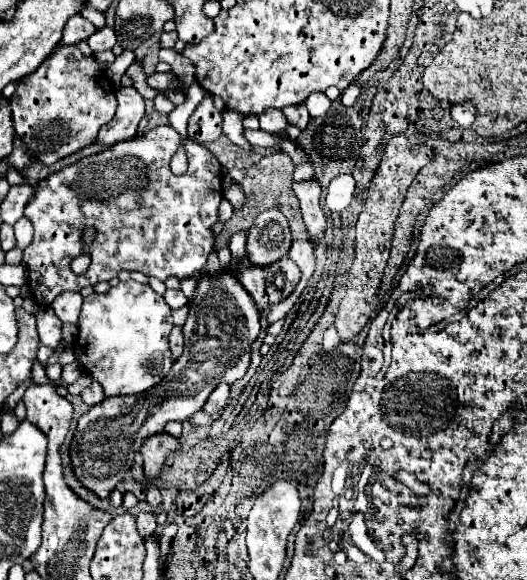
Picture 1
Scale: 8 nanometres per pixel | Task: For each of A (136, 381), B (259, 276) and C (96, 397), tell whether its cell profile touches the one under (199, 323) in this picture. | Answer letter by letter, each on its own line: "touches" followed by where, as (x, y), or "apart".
A: touches (145, 390)
B: touches (248, 293)
C: touches (98, 403)

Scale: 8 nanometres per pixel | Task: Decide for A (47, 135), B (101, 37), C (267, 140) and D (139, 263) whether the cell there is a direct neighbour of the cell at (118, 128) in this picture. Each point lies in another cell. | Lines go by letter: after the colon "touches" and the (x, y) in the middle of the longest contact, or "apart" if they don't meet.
A: touches (111, 118)
B: apart
C: apart
D: touches (124, 140)

